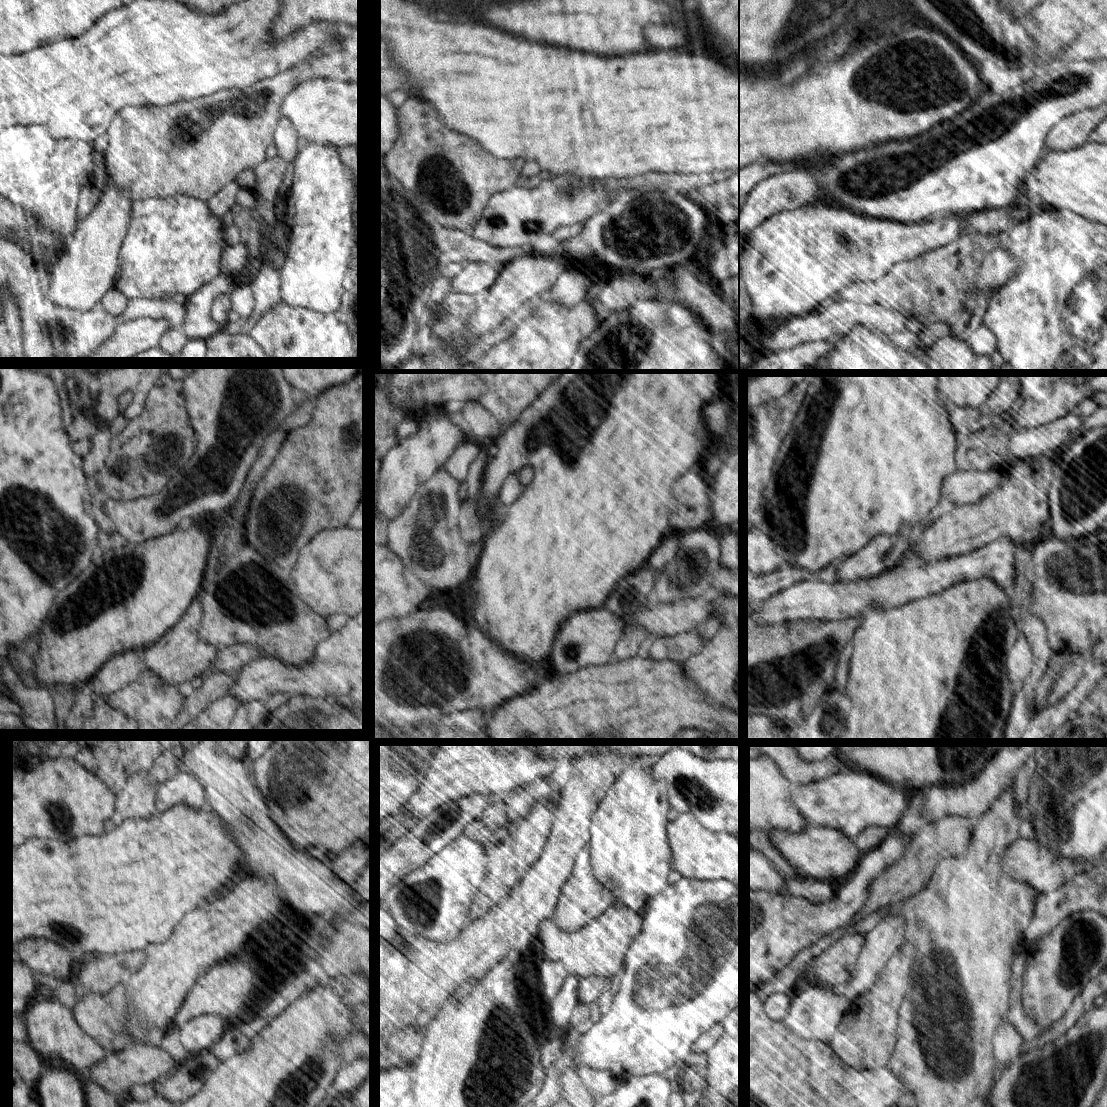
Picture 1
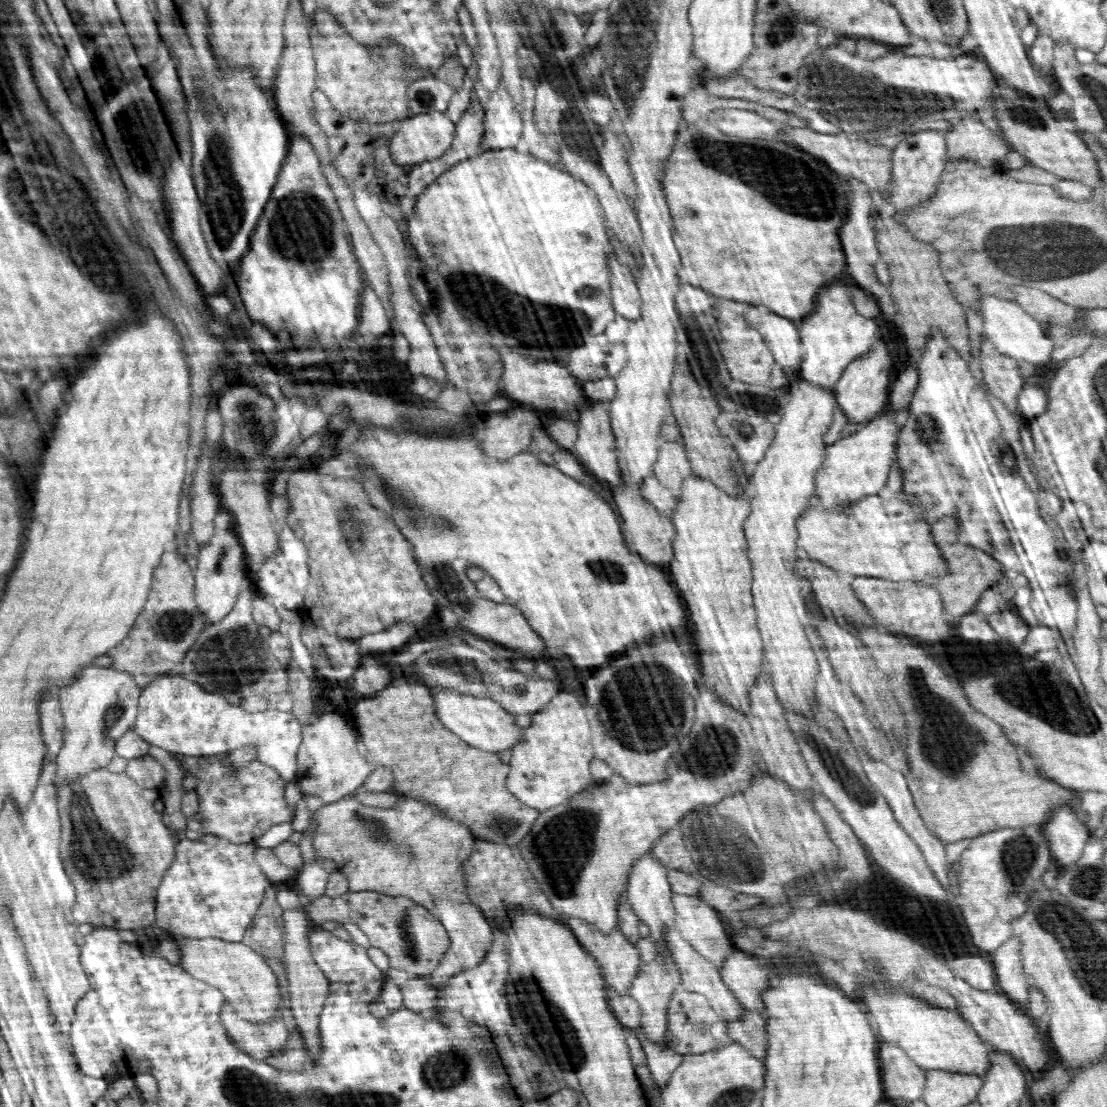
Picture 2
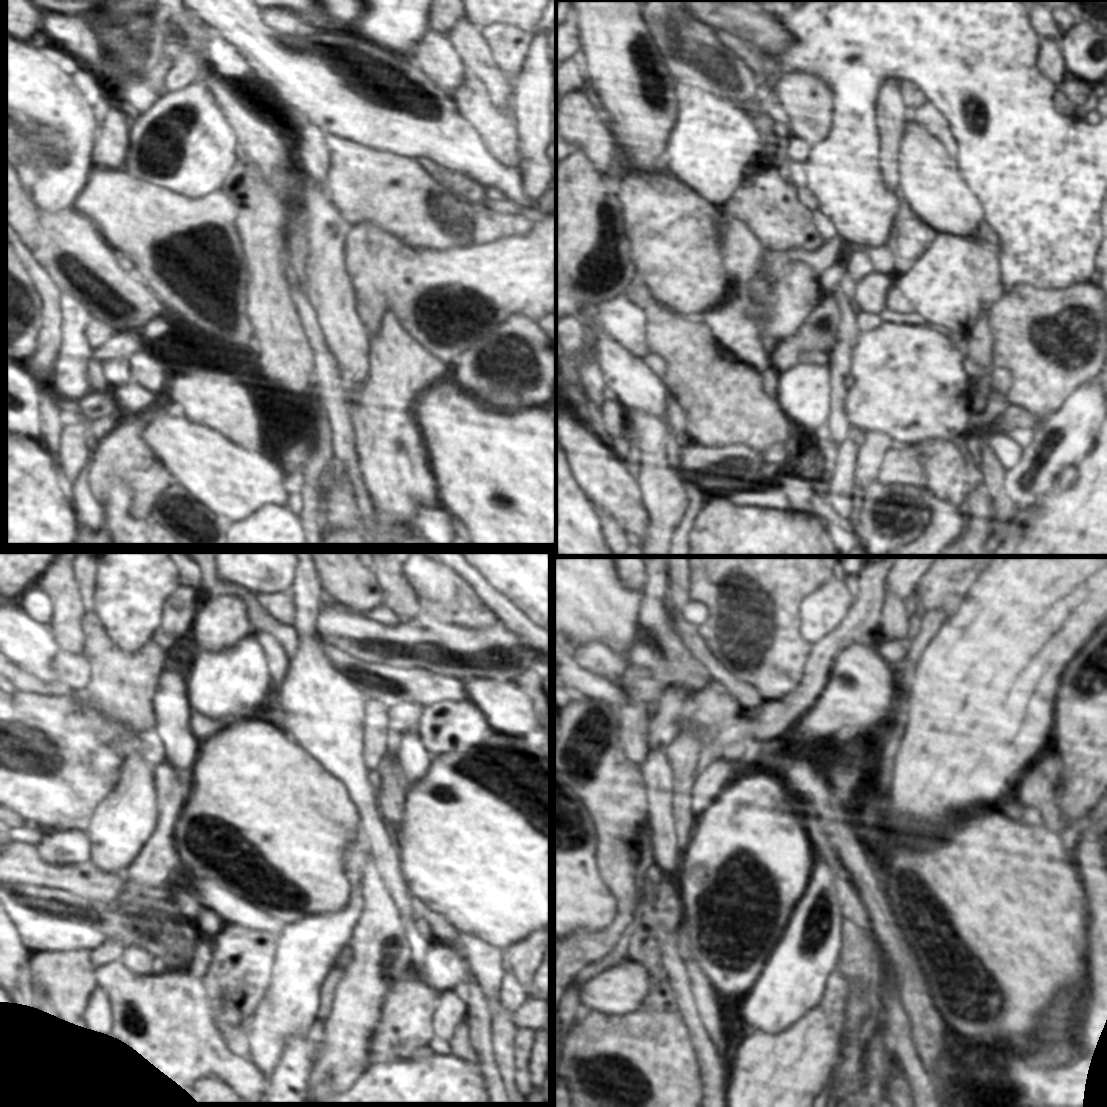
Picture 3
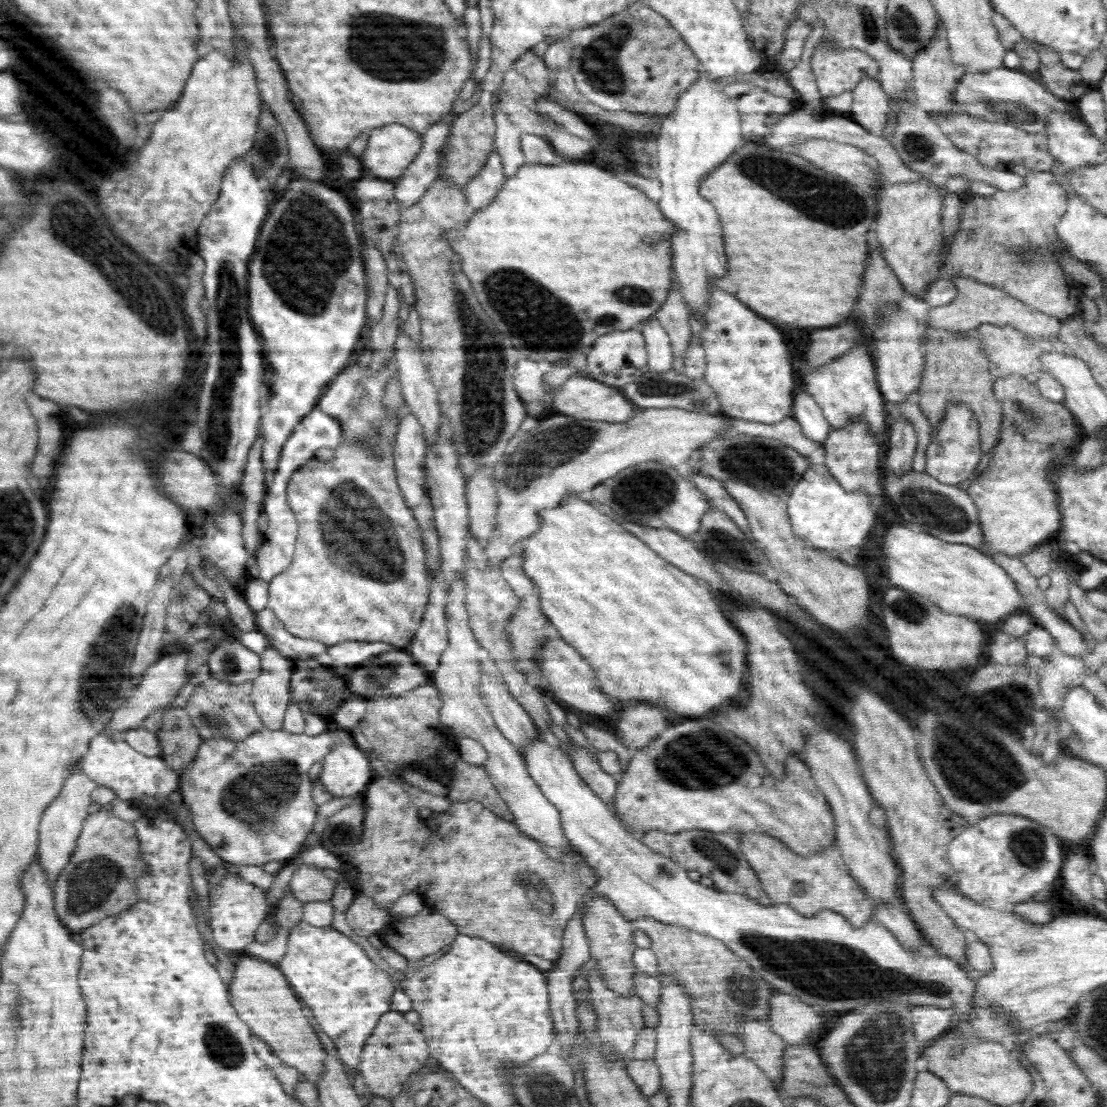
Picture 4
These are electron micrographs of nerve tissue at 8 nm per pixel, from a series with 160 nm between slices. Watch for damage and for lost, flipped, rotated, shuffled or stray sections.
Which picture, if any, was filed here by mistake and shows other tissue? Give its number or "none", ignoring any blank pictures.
none

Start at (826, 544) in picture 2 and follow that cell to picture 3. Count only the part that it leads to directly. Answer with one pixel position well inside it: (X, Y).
(230, 480)

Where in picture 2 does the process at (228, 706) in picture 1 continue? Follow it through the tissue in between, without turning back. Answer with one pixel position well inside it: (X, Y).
(701, 925)

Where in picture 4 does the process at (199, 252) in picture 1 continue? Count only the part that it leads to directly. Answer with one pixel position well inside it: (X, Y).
(236, 908)

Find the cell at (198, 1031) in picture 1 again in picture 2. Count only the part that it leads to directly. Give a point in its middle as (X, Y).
(978, 971)

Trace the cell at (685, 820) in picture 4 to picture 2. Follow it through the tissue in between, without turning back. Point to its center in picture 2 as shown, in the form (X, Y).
(583, 854)

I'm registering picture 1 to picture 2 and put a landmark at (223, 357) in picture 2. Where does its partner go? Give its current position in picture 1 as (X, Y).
(711, 197)

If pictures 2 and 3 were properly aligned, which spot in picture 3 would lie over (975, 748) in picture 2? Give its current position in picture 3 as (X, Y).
(187, 268)

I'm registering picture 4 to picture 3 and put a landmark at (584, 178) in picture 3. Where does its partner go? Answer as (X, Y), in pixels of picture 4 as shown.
(602, 928)

